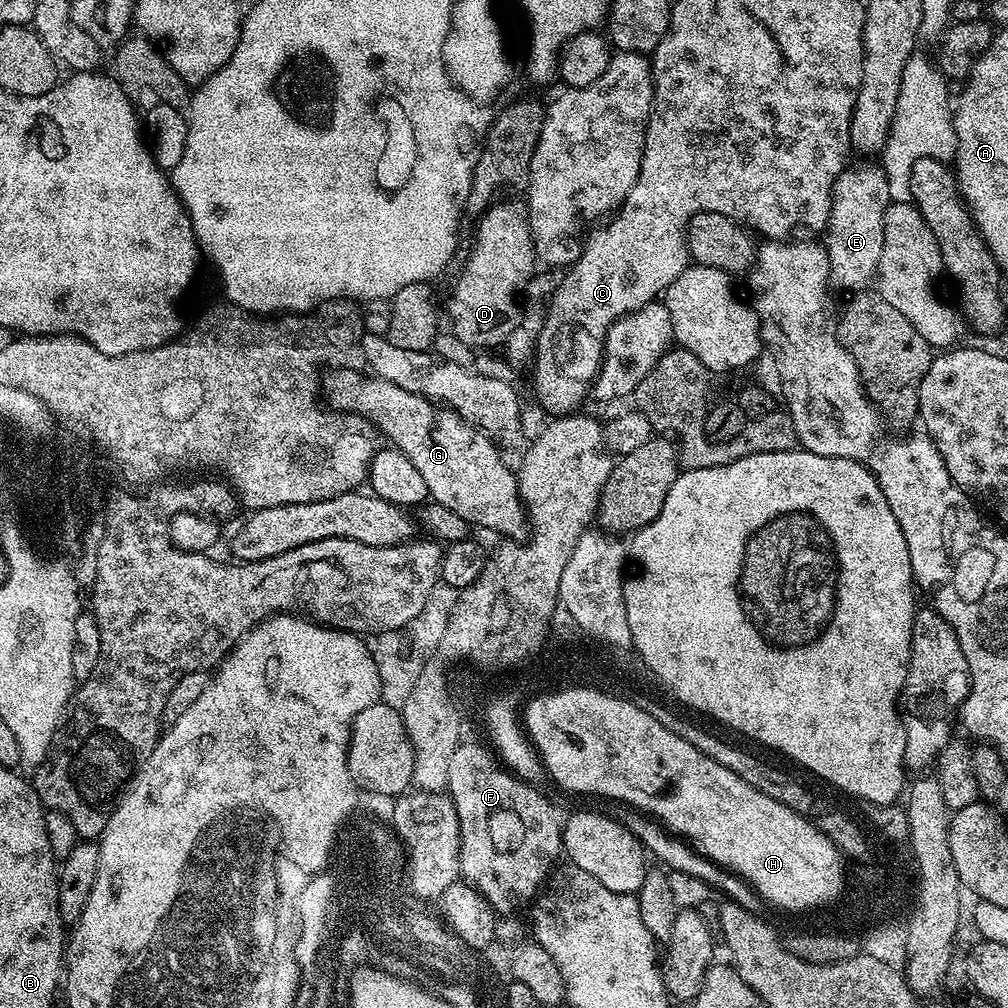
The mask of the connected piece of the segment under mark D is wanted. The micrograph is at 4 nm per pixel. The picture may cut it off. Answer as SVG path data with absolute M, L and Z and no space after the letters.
M516 202L493 204L483 216L479 217L476 228L476 241L472 244L472 253L452 288L452 297L448 300L448 320L452 323L452 332L464 344L472 348L499 349L508 335L518 326L522 315L521 296L537 267L536 247L532 241L532 231L528 225L528 214Z

